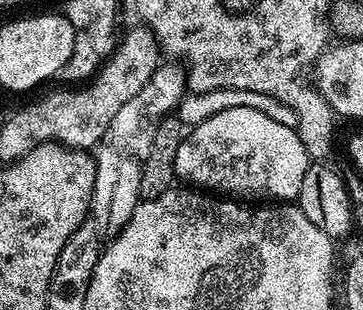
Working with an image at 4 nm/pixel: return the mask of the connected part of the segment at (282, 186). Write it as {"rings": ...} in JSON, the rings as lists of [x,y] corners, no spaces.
{"rings":[[[251,108],[224,109],[209,117],[182,138],[175,153],[175,173],[182,184],[204,189],[221,197],[232,197],[237,201],[296,200],[299,185],[303,185],[303,173],[307,173],[310,165],[309,154],[296,126],[281,124],[274,118],[267,117],[266,113]]]}

